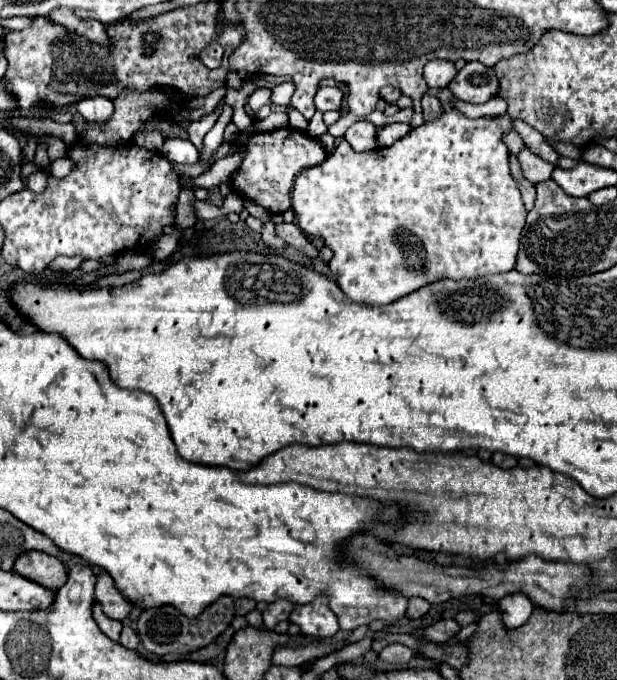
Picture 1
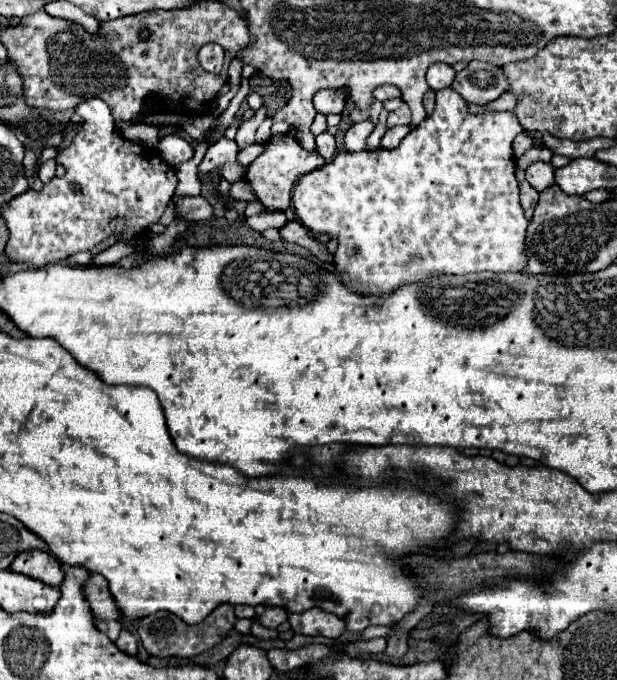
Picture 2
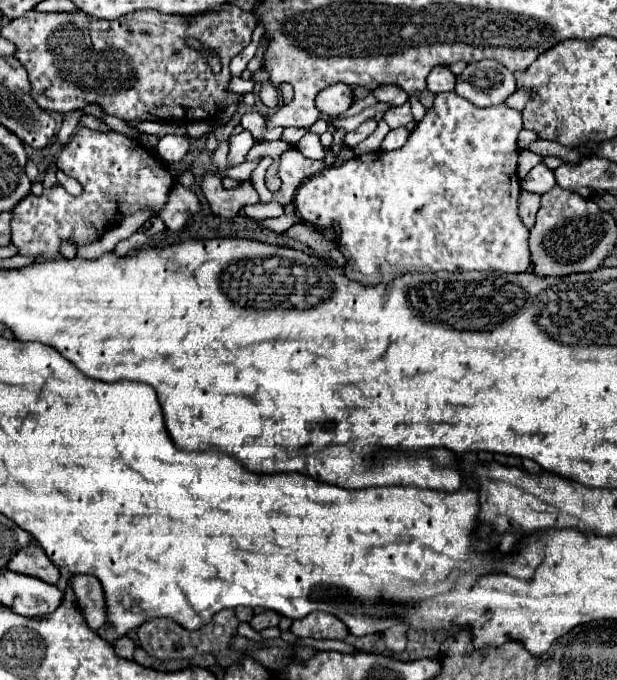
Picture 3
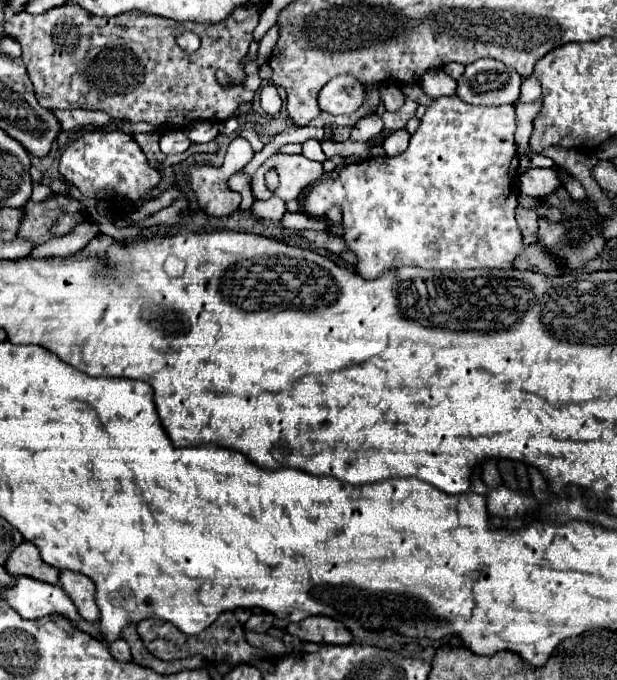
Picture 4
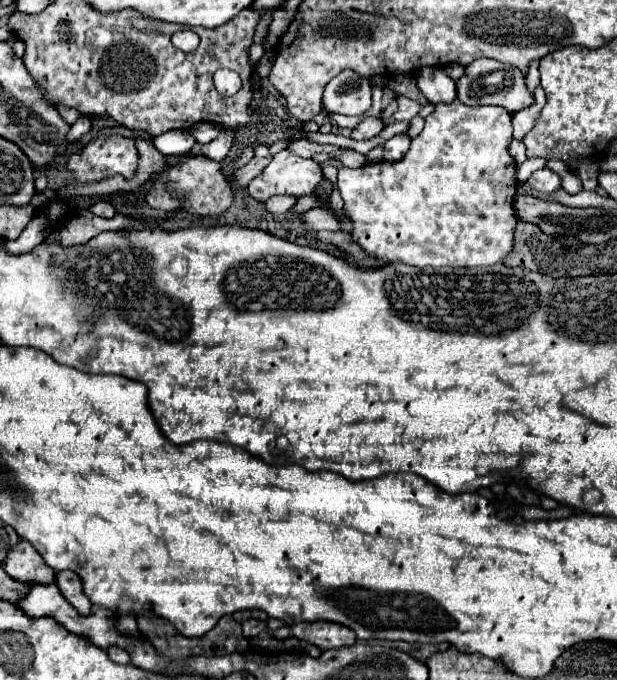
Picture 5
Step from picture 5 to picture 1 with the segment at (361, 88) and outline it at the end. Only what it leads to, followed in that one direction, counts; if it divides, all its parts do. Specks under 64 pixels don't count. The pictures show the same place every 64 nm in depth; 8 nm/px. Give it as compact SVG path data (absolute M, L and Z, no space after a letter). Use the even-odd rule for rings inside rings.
M318 88L316 96L314 96L314 104L316 110L320 112L328 112L328 110L340 110L342 108L342 90L340 88Z

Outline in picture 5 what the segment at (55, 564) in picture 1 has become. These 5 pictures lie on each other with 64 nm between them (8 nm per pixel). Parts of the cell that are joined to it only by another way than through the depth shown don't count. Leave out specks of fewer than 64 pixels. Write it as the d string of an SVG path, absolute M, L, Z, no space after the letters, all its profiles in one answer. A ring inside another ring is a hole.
M20 540L16 548L12 548L2 562L2 568L20 582L36 582L36 584L54 584L56 582L56 572L48 568L38 556L36 548L28 544L26 540Z

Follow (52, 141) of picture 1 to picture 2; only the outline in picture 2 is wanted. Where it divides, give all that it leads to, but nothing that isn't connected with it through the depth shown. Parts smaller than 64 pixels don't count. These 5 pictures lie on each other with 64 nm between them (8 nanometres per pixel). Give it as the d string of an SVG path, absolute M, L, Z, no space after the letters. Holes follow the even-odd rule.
M50 159L41 165L39 168L38 177L42 180L43 184L48 183L55 177L56 166L57 163L55 159Z

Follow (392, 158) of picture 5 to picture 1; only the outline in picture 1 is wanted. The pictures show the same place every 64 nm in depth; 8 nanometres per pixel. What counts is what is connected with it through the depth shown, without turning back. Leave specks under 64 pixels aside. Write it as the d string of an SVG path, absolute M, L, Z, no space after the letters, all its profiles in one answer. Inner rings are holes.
M386 124L378 130L378 146L392 146L396 140L400 140L402 136L406 136L412 128L408 124Z

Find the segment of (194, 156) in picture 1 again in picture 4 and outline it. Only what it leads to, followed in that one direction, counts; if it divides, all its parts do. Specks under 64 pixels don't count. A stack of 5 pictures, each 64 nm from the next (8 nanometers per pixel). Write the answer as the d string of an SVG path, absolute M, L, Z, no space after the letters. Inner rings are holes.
M168 130L160 136L160 150L168 156L172 154L184 154L190 148L190 140L182 130Z

